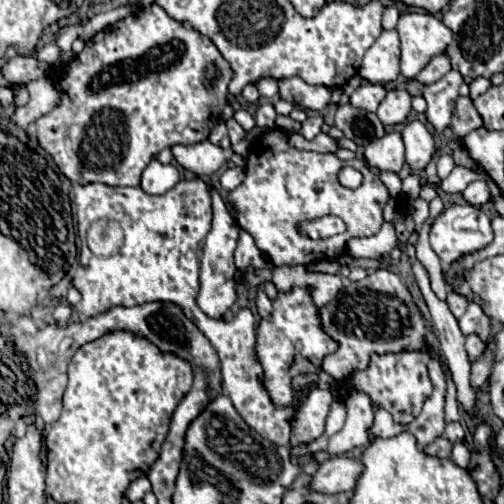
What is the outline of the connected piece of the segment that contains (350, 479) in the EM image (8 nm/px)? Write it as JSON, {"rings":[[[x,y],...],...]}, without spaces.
{"rings":[[[332,458],[318,466],[310,476],[310,488],[320,494],[340,494],[354,488],[360,476],[360,462],[354,458]]]}

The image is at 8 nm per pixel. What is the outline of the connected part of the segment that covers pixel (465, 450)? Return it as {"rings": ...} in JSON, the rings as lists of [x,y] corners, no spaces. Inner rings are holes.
{"rings":[[[459,442],[452,448],[452,461],[461,468],[468,469],[470,462],[470,450],[466,443]]]}

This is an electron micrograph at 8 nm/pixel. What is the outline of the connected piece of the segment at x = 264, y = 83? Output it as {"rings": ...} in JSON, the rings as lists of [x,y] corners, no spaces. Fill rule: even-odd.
{"rings":[[[262,78],[262,80],[256,84],[256,88],[258,88],[258,92],[260,92],[262,96],[266,96],[266,98],[276,98],[276,94],[278,94],[278,82],[272,80],[272,78]]]}

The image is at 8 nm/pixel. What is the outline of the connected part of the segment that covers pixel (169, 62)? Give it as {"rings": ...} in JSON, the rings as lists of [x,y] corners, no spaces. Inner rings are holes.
{"rings":[[[150,4],[100,30],[100,34],[96,34],[92,42],[86,42],[84,50],[62,68],[60,80],[54,82],[60,102],[52,112],[38,120],[38,126],[28,138],[54,160],[58,170],[72,184],[98,182],[106,186],[140,186],[144,168],[164,148],[176,144],[188,146],[208,138],[214,124],[220,122],[230,80],[232,68],[210,38],[202,38],[190,26],[168,18],[160,6]],[[208,64],[220,68],[220,78],[214,82],[212,90],[202,82],[202,72]]]}

